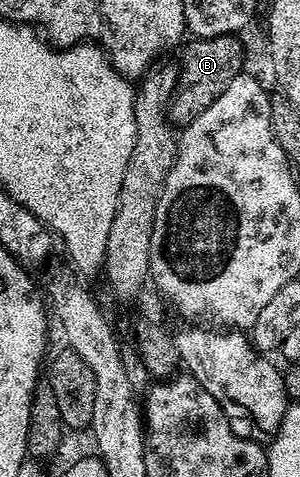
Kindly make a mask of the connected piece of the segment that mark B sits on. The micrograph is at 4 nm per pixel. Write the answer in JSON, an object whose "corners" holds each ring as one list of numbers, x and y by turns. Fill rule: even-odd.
{"corners":[[221,35,220,37,208,37,200,39,191,38,181,48,182,63,178,67,178,80,168,104,168,118,175,128,181,129,204,113,212,101,243,70,242,42,238,35]]}

